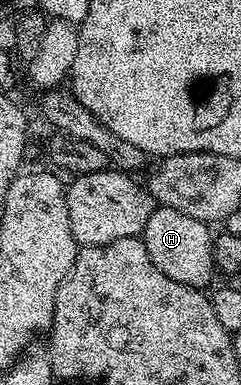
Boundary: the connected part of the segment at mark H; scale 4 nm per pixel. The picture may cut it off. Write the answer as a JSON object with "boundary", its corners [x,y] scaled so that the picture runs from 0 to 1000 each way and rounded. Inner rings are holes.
{"boundary":[[[651,535],[622,556],[622,577],[606,577],[589,621],[622,681],[639,681],[689,722],[722,722],[722,732],[755,732],[755,743],[846,753],[888,719],[884,610],[884,595],[822,566],[788,566],[788,556],[755,556],[755,545]]]}

